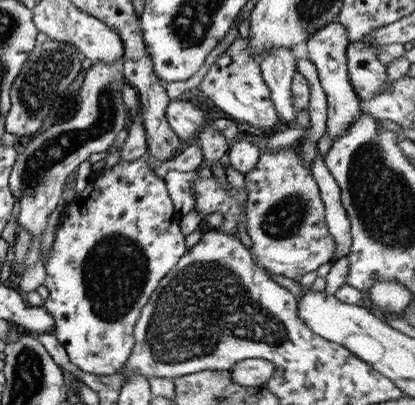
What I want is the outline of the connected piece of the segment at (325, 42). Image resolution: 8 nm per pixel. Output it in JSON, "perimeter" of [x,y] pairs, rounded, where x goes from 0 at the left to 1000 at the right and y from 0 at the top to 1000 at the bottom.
{"perimeter":[[[805,47],[757,74],[733,104],[740,143],[759,160],[761,190],[766,190],[781,235],[786,235],[783,326],[800,351],[814,348],[814,338],[824,338],[834,316],[863,294],[863,284],[870,284],[863,240],[853,232],[836,185],[831,131],[839,106],[834,69]]]}

